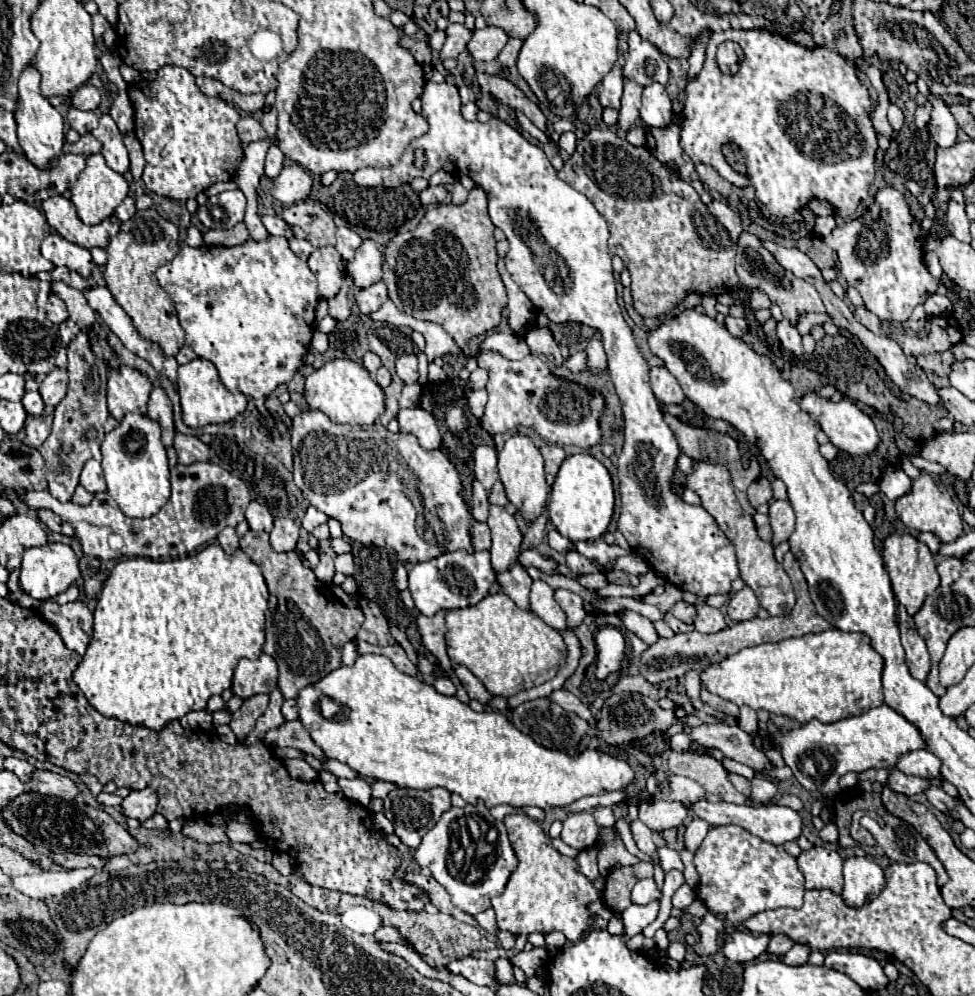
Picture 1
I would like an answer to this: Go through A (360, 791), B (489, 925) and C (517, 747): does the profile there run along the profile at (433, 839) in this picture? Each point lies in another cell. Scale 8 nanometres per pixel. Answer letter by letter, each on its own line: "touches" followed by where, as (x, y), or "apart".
A: apart
B: touches (482, 911)
C: touches (481, 801)

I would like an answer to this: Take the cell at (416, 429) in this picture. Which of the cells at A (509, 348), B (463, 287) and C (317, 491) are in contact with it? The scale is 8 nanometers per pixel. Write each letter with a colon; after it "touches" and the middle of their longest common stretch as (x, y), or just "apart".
A: apart
B: apart
C: touches (418, 441)

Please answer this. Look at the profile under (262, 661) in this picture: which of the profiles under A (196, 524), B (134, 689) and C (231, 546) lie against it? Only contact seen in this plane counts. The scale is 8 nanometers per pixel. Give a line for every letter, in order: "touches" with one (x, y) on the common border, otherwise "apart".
A: apart
B: touches (237, 664)
C: apart

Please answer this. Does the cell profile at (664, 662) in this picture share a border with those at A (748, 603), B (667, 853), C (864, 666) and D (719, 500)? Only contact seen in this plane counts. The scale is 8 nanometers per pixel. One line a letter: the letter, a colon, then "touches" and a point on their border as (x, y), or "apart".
A: touches (743, 620)
B: apart
C: touches (765, 642)
D: touches (793, 591)

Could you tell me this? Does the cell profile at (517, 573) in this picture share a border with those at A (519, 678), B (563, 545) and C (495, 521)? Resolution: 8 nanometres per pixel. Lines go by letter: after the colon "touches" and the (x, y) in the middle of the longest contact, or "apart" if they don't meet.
A: touches (514, 602)
B: apart
C: touches (507, 570)

